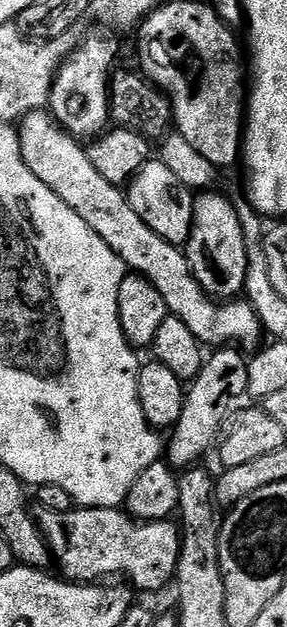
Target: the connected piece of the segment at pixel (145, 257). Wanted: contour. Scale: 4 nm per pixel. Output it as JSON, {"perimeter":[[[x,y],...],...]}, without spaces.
{"perimeter":[[[48,108],[34,109],[20,118],[17,130],[20,137],[22,159],[31,173],[52,190],[68,210],[78,213],[88,221],[98,238],[117,254],[120,262],[132,272],[149,280],[164,300],[166,310],[176,317],[186,318],[187,309],[178,305],[187,296],[202,298],[203,292],[189,267],[189,257],[194,249],[183,244],[179,248],[161,237],[152,234],[151,229],[132,209],[124,192],[103,180],[93,167],[87,149],[69,136],[55,122]]]}

